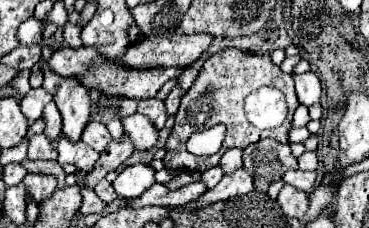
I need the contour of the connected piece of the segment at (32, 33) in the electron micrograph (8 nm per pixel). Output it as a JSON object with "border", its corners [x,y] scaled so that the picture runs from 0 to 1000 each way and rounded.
{"border":[[[95,79],[68,88],[68,96],[51,114],[51,140],[46,140],[51,184],[57,184],[57,193],[73,193],[73,202],[84,202],[84,193],[111,193],[111,114],[117,114],[117,96],[100,96]]]}

